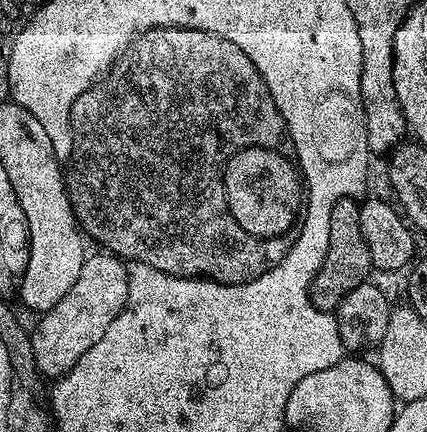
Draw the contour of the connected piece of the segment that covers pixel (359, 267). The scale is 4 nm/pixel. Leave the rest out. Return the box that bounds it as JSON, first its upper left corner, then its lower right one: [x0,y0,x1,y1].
[310,198,372,309]

